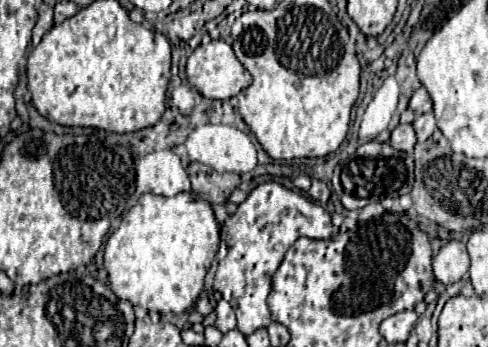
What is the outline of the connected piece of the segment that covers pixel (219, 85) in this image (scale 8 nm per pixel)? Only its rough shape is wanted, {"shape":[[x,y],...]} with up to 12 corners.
{"shape":[[224,40],[188,58],[188,82],[208,100],[228,100],[252,84]]}

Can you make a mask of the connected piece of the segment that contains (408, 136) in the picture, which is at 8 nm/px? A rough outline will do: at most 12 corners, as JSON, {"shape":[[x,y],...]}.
{"shape":[[400,124],[392,132],[390,144],[412,154],[416,132],[412,124]]}

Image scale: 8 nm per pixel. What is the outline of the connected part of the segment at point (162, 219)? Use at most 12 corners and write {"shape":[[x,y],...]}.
{"shape":[[144,194],[110,234],[120,300],[186,312],[220,246],[198,194]]}

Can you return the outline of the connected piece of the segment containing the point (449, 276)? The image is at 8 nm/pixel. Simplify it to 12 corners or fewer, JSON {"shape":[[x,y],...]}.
{"shape":[[464,240],[446,242],[432,262],[442,284],[470,270]]}

